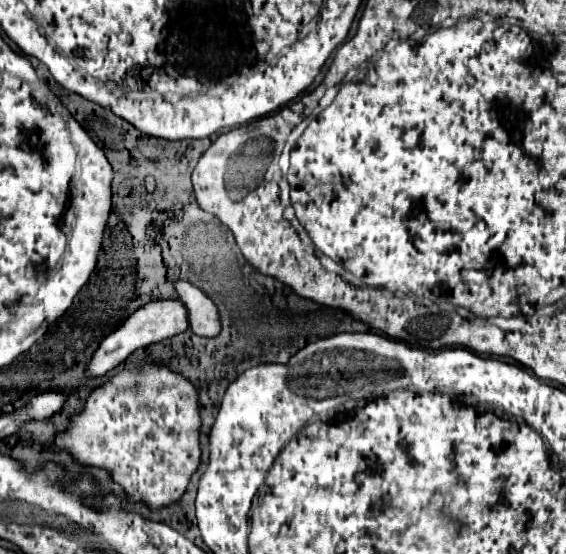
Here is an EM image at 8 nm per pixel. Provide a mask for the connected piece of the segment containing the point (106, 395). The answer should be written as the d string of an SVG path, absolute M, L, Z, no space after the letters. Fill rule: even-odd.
M146 363L134 371L122 369L104 385L92 389L84 409L70 417L68 429L58 433L50 447L52 451L68 451L82 467L110 471L112 481L122 487L122 495L130 503L144 503L150 511L158 511L182 499L194 471L200 467L200 425L196 387L166 365Z

